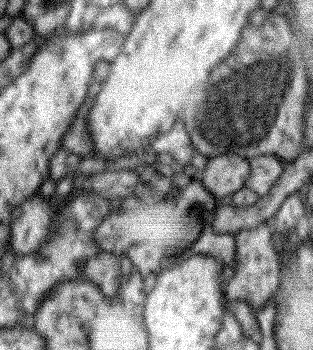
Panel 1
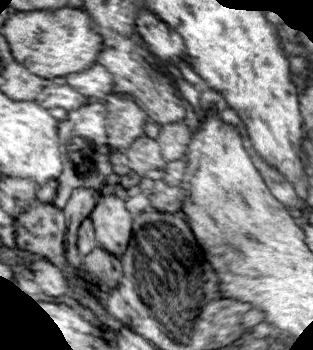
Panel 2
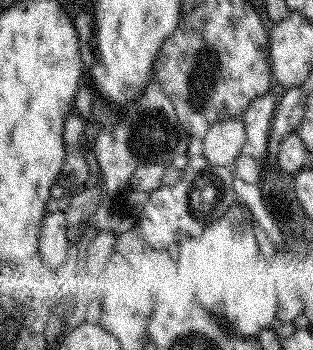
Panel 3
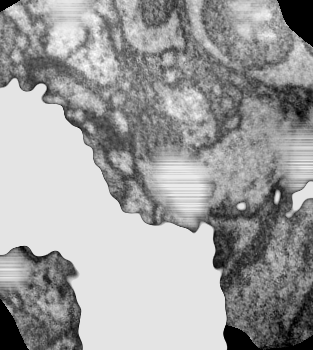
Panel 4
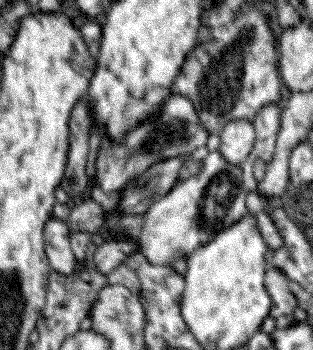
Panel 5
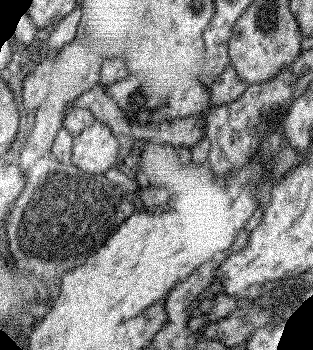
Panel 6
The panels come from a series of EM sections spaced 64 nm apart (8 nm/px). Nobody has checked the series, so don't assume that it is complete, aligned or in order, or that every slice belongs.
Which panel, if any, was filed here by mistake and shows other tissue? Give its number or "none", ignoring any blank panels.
4

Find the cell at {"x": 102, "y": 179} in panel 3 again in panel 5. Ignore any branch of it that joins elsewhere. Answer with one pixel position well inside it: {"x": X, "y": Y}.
{"x": 176, "y": 131}

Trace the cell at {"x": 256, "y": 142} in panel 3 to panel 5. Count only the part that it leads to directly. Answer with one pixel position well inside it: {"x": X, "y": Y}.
{"x": 266, "y": 125}

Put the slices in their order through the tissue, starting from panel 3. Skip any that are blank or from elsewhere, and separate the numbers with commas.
3, 5, 1, 2, 6

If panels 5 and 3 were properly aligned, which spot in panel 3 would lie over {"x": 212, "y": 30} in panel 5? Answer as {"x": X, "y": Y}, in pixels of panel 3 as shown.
{"x": 196, "y": 14}

